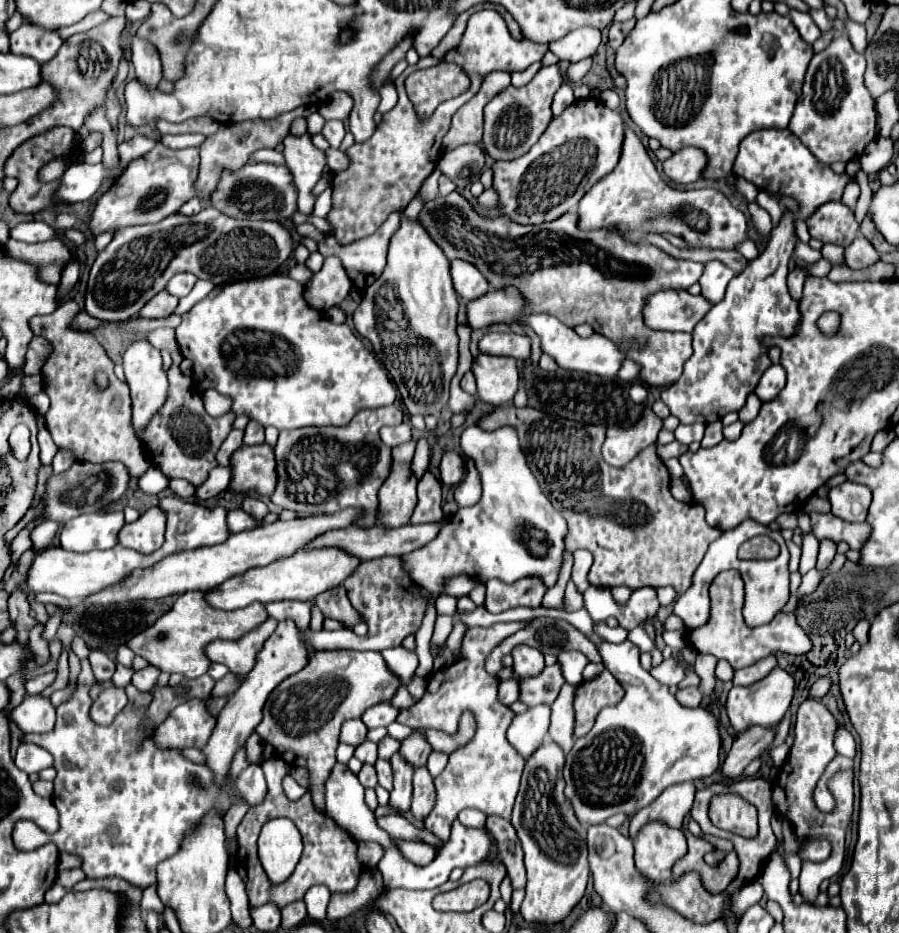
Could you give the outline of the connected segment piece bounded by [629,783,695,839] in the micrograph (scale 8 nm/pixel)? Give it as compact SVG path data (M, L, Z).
M679 783L675 787L667 787L663 795L655 799L655 803L649 803L647 807L637 811L629 825L629 837L633 839L647 823L653 821L665 823L671 829L679 829L685 815L693 807L693 797L695 797L693 783Z

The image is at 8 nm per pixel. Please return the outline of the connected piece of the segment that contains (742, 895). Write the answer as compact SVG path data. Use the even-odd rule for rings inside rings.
M757 881L747 883L737 895L731 897L731 903L733 903L731 909L733 909L737 915L743 915L745 909L751 907L751 905L755 905L755 903L759 903L761 897L763 897L763 887L761 887L761 883L757 883Z

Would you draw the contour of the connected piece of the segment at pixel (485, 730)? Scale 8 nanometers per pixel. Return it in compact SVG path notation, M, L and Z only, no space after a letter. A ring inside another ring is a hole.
M497 623L493 627L471 627L463 637L463 659L429 675L427 691L421 701L411 709L402 710L397 717L399 723L411 729L437 729L447 735L459 731L459 719L463 711L471 711L477 721L475 737L455 749L449 755L449 763L439 777L435 777L437 805L425 817L425 827L433 831L439 839L447 841L451 835L451 823L457 813L467 807L477 807L483 813L493 813L499 817L511 817L513 801L519 791L519 781L523 773L523 757L507 741L507 729L515 719L515 713L499 701L499 679L483 669L487 655L509 635L519 631L525 623Z

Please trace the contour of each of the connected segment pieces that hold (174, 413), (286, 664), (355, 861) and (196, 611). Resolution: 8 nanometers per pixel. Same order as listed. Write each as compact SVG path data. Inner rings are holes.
M175 349L171 353L171 359L173 359L173 363L167 371L169 395L167 395L163 407L151 417L151 421L145 425L145 429L141 429L137 433L137 437L143 443L151 465L159 467L165 477L169 477L169 479L179 477L179 479L189 481L191 485L199 485L205 481L207 473L217 465L215 453L217 453L219 445L225 441L225 437L229 435L235 415L225 413L221 417L211 417L203 409L201 395L195 391L193 381L189 377L185 377L179 369L179 365L183 361L181 351Z
M287 619L287 621L281 621L277 625L277 629L273 631L273 635L265 641L263 649L259 651L257 655L257 663L255 667L251 669L251 673L247 677L243 677L243 683L241 687L229 697L227 705L221 709L219 713L219 719L217 719L217 725L213 729L213 735L207 743L207 747L203 749L205 757L207 757L207 767L211 767L215 771L215 781L217 783L223 783L227 773L229 773L229 765L231 765L231 759L237 751L239 745L245 743L245 739L251 735L251 731L257 727L257 723L263 719L263 705L269 697L269 693L283 681L287 679L289 675L301 671L301 667L307 663L309 655L311 655L311 649L309 645L305 643L303 639L303 631L295 625L295 621Z
M270 757L261 765L265 771L265 779L269 785L269 793L265 797L265 801L257 807L251 807L247 811L247 815L243 817L241 825L237 827L237 843L239 843L239 851L237 851L237 871L241 873L245 887L247 887L247 895L249 895L249 903L253 907L257 905L265 905L265 903L275 903L277 907L285 907L293 901L303 899L303 895L307 893L307 889L311 889L313 885L327 885L331 893L351 893L357 889L361 875L367 871L367 867L363 865L363 861L359 859L359 845L357 841L343 829L339 827L327 813L323 813L321 809L315 809L311 793L305 793L299 801L291 801L285 797L282 788L282 779L289 773L290 765L285 763L279 757ZM275 817L287 817L291 819L297 829L303 835L303 855L295 867L295 871L291 876L279 885L273 885L267 875L265 869L259 863L257 857L257 837L261 827Z
M191 591L179 595L173 609L159 617L155 625L147 627L147 631L141 631L139 635L131 637L127 645L133 649L135 655L141 655L147 659L153 667L167 671L167 673L181 673L187 679L195 679L207 673L209 659L203 655L203 647L213 639L239 639L247 631L255 629L259 623L263 623L269 615L263 603L251 603L251 607L243 607L239 611L219 611L203 599L207 593Z

